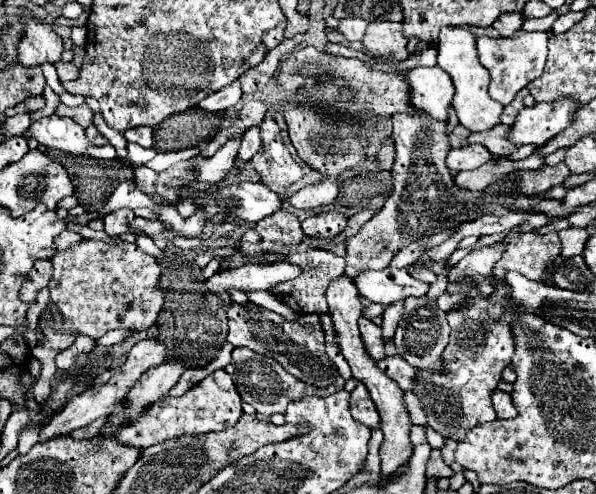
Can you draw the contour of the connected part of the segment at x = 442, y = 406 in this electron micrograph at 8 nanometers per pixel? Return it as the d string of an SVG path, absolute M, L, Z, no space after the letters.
M479 298L471 308L455 310L447 314L451 326L451 338L443 352L443 364L447 368L445 374L419 370L415 394L421 400L421 406L429 418L429 426L439 432L443 438L451 438L455 442L463 440L463 436L481 422L493 422L495 410L491 404L491 392L497 388L501 380L501 370L509 364L515 344L509 322L515 318L511 312L503 316L499 322L491 322L487 314L489 298Z

